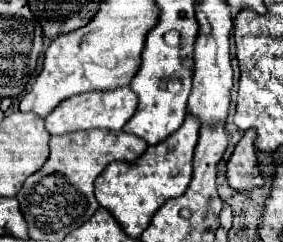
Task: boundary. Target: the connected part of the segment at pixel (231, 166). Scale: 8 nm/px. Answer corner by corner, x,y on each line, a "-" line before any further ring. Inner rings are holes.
254,130
244,132
242,140
234,148
226,164
226,180
238,192
248,192
248,190
264,186
264,176
260,174
258,160
256,160
254,140
256,140

